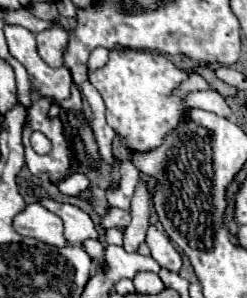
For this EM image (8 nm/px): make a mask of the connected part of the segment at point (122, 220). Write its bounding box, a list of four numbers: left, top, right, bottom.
[99,210,131,228]

